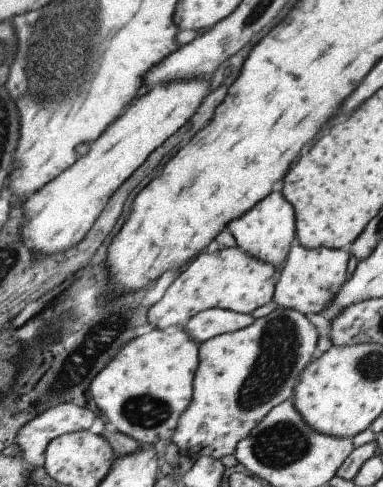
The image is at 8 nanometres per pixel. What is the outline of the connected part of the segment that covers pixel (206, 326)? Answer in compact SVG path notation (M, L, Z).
M221 308L200 311L185 322L182 328L198 344L216 335L231 333L247 327L255 318L250 313L237 313Z

